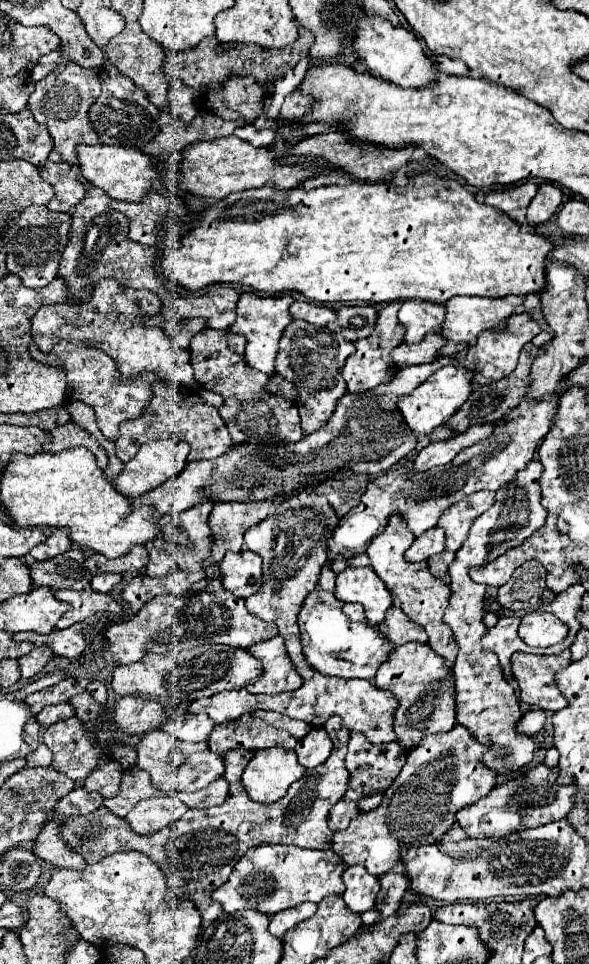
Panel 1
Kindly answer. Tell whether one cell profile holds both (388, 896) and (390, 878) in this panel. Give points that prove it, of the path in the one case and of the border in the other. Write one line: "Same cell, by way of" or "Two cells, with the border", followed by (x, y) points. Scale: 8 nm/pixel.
Same cell, by way of (400, 888)

